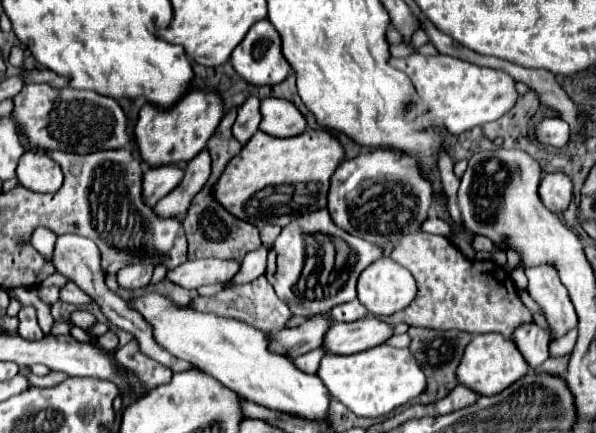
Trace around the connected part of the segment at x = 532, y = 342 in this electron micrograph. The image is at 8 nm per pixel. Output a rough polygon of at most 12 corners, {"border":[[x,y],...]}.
{"border":[[523,325],[513,343],[531,369],[549,357],[549,335]]}

